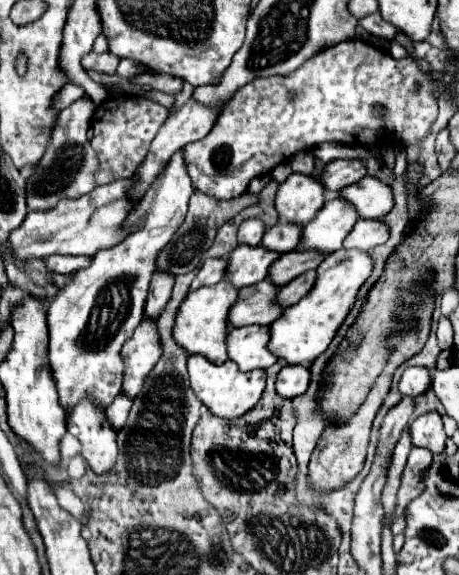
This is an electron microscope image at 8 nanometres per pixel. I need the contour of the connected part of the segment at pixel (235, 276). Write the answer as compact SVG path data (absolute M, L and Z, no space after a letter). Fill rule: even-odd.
M238 246L230 252L228 256L228 266L226 266L226 282L230 282L234 288L244 288L252 286L260 280L266 278L266 272L270 264L278 258L280 254L264 250L262 246Z

